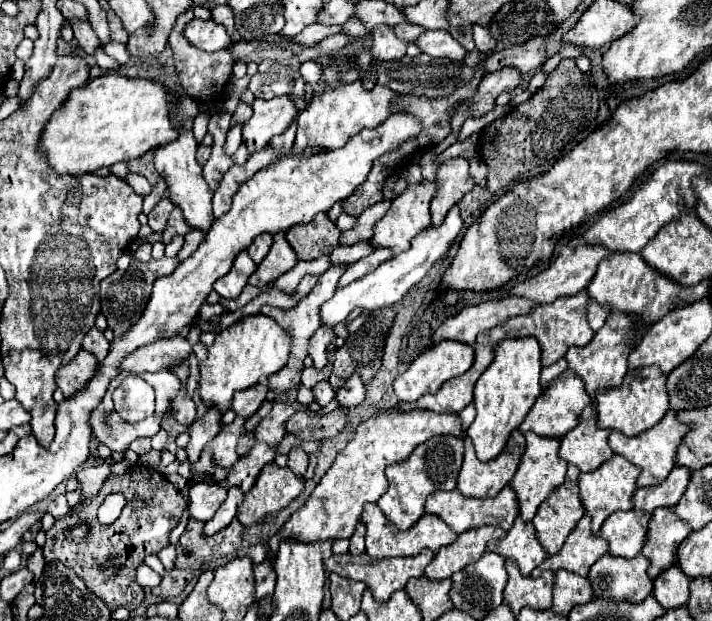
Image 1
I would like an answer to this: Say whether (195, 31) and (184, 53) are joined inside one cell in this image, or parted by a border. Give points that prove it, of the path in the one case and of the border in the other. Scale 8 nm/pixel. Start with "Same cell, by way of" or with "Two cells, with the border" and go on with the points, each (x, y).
Two cells, with the border (195, 18), (186, 26), (183, 33), (187, 43), (204, 52), (217, 52), (218, 50), (226, 49)

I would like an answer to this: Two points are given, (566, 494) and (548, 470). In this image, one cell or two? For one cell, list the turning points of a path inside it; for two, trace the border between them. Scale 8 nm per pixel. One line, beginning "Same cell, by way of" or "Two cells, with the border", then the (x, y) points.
Two cells, with the border (531, 521), (534, 519), (540, 504), (547, 500), (552, 495), (552, 492), (564, 483), (569, 463)

